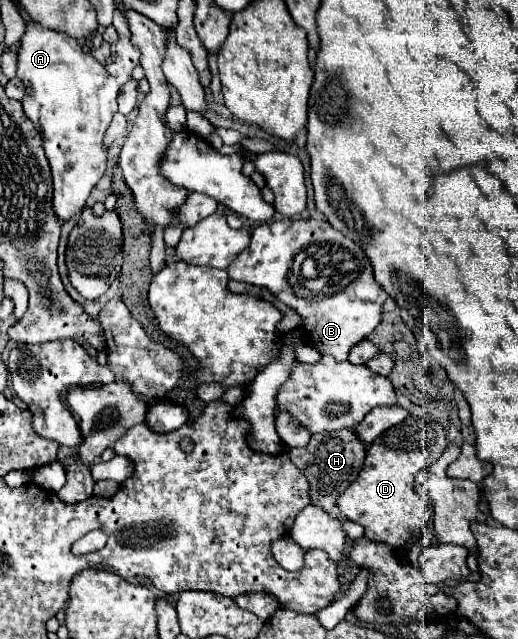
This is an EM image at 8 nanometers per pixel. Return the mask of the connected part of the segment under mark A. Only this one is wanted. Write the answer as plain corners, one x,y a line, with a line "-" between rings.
27,24
27,32
21,38
19,48
19,68
17,76
25,84
23,110
29,120
35,124
39,134
43,136
43,148
51,164
53,174
53,212
57,220
63,224
65,220
81,214
85,202
93,190
93,186
101,180
107,168
107,148
103,146
103,134
111,124
113,114
117,112
117,80
105,70
101,62
97,62
89,52
85,52
75,38
43,28
39,24

